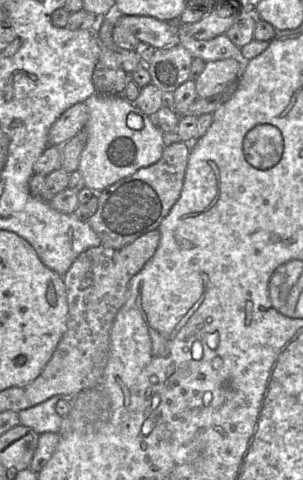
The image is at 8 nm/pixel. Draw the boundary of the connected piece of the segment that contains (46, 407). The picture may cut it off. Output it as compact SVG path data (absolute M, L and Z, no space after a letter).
M55 395L33 407L18 412L20 424L31 428L38 435L45 432L63 433L66 428L66 417L55 411L56 403L63 399L69 400L74 395Z

